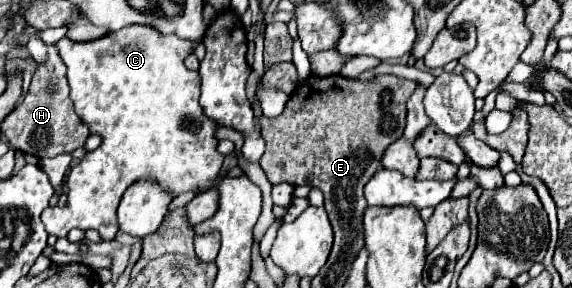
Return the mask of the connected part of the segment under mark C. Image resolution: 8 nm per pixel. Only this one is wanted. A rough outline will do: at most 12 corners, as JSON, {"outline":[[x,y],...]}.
{"outline":[[128,26],[62,38],[102,146],[48,234],[114,240],[124,190],[208,190],[224,156],[200,112],[198,42]]}

